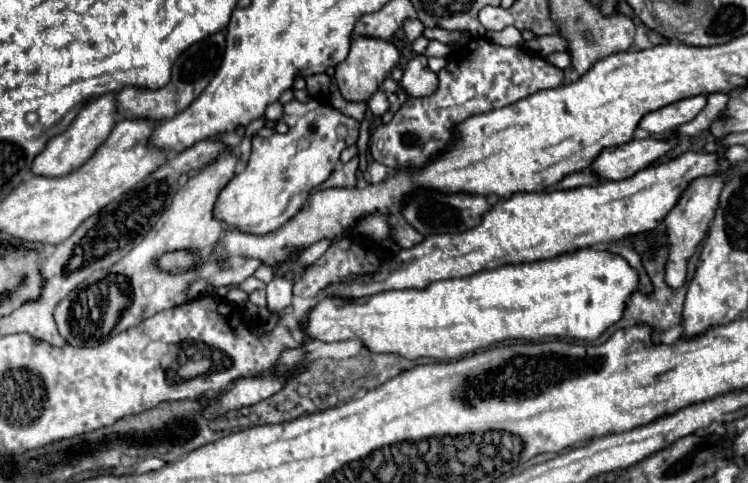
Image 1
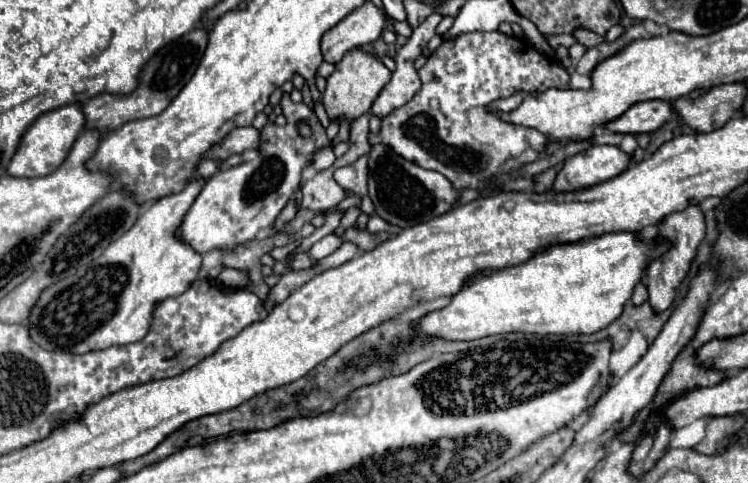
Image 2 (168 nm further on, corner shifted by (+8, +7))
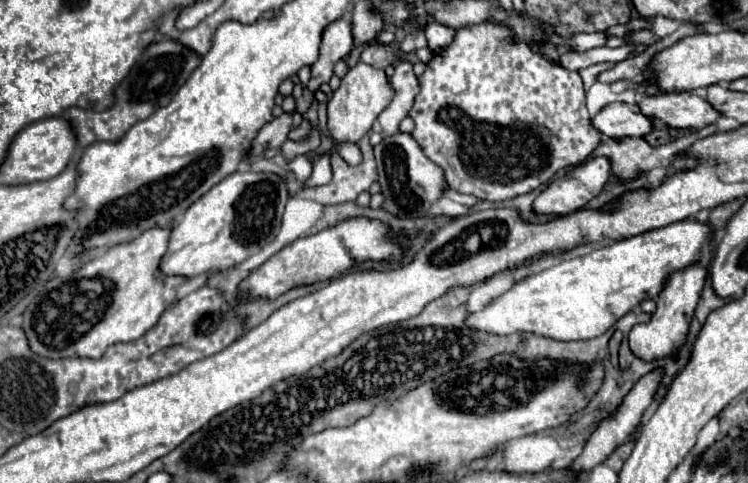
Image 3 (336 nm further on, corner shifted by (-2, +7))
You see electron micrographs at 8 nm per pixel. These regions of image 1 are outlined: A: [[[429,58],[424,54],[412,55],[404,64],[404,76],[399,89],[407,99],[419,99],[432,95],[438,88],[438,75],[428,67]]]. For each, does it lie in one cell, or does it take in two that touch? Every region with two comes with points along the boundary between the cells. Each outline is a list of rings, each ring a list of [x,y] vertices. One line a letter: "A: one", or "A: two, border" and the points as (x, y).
A: one

